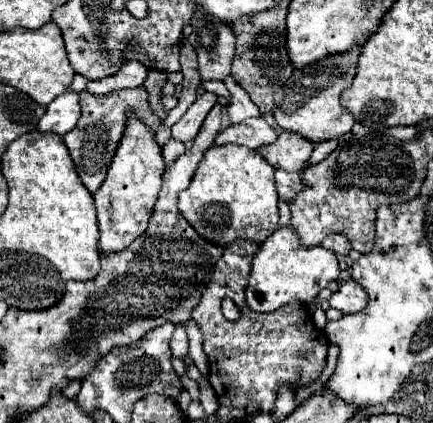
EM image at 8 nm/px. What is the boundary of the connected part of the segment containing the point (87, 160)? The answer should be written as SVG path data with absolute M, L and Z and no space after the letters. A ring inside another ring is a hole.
M139 85L133 89L111 91L107 95L93 95L89 91L81 91L79 99L81 99L79 123L75 125L75 129L71 129L67 135L63 135L63 141L69 149L69 155L75 163L75 169L77 169L81 181L85 183L85 187L91 193L95 193L107 175L111 159L115 157L115 151L117 151L119 141L123 137L123 131L127 127L127 113L139 115L139 121L149 125L149 129L153 133L157 133L161 119L151 111L149 91L145 89L145 85Z

